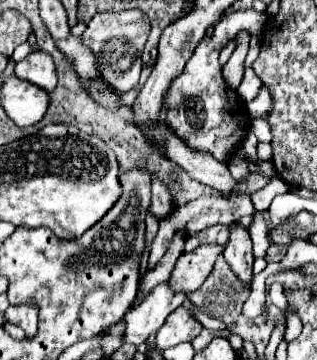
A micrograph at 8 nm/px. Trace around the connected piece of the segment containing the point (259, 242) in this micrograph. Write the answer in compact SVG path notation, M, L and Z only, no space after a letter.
M256 211L254 213L254 219L248 227L250 235L252 235L252 243L254 243L254 255L256 257L264 257L268 247L272 245L270 243L270 235L268 235L268 227L264 223L264 211Z

